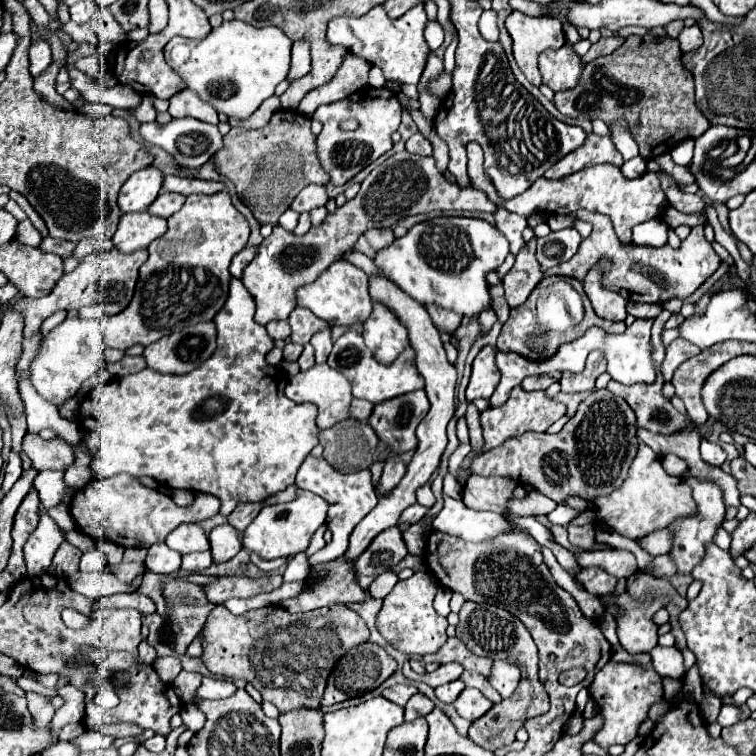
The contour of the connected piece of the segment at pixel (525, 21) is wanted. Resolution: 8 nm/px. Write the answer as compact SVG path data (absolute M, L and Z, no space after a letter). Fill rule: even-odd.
M513 11L505 19L505 29L513 39L513 57L535 87L541 85L541 73L537 57L545 49L559 49L565 45L563 25L557 17L529 17L521 11Z

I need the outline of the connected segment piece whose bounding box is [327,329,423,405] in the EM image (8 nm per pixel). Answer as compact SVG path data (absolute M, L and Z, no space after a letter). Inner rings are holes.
M349 329L347 333L343 333L335 345L333 345L333 351L327 359L327 365L339 373L343 373L351 387L353 387L353 397L359 397L359 399L367 399L371 403L381 403L381 401L387 401L387 399L393 399L397 395L405 395L409 391L415 391L415 389L423 389L423 377L419 375L419 371L415 369L415 351L411 351L411 347L407 347L393 363L389 365L383 365L379 363L371 351L367 349L367 345L363 343L363 337L361 333L357 333L355 329Z

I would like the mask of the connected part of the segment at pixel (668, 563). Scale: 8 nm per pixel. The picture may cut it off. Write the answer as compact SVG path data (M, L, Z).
M669 554L659 555L653 559L651 569L648 571L654 577L671 577L677 573L677 567Z

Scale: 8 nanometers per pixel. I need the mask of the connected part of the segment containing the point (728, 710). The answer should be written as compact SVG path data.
M722 705L717 718L722 727L731 726L740 721L741 711L734 705Z

